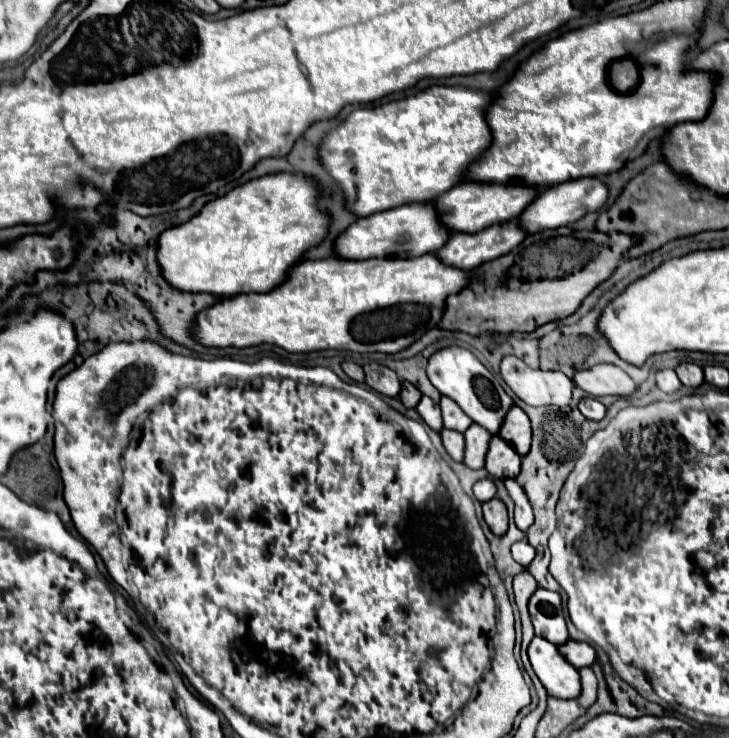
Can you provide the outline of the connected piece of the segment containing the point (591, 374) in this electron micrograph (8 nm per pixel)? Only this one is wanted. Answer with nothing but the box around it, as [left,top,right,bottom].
[573,364,637,398]

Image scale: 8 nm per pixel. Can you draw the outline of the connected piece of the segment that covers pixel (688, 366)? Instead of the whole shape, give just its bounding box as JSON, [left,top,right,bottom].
[675,362,703,386]

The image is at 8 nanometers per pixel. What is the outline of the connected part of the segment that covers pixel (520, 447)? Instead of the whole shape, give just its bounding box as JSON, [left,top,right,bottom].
[499,406,531,456]

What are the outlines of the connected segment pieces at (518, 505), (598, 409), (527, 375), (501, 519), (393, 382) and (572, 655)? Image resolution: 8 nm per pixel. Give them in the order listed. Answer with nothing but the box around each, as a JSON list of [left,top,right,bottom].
[[511,488,533,532],[579,398,607,420],[501,356,573,406],[483,498,507,536],[363,364,401,396],[559,640,595,668]]

